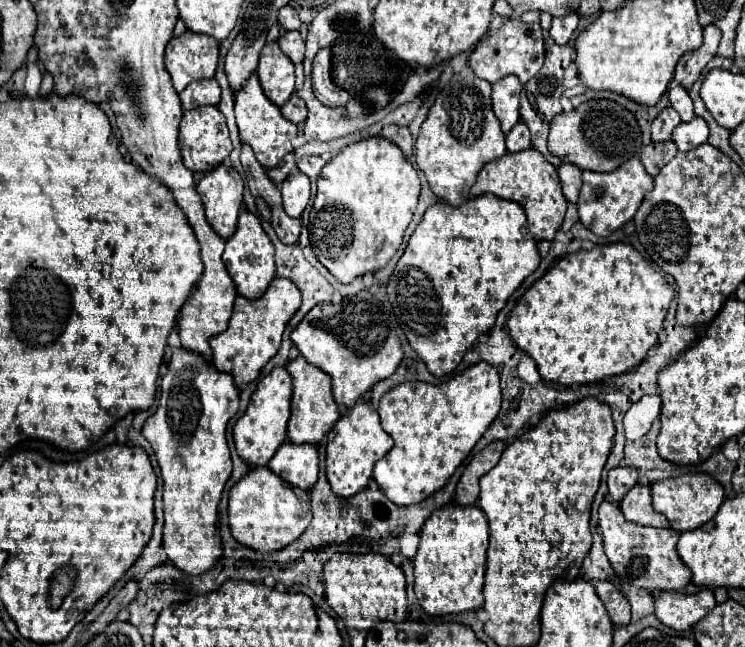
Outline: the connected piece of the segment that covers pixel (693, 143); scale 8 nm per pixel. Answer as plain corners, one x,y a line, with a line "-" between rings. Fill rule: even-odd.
694,117
688,123
680,123
672,135
672,141
676,143
680,153
696,149
698,145
706,143
706,139
708,139
708,125
702,117

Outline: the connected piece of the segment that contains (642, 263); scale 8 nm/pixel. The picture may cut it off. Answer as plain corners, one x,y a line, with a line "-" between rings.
608,243
590,251
576,251
560,257
550,271
536,281
510,313
508,329
516,347
536,361
544,381
560,385
584,385
604,377
622,375
642,363
646,353
658,341
674,289
668,279
654,271
650,263
628,243

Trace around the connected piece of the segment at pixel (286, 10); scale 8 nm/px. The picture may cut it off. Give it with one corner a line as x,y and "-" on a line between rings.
284,5
284,7
278,11
278,23
280,23
282,29
300,29
298,13
296,13
296,9
292,9
290,5

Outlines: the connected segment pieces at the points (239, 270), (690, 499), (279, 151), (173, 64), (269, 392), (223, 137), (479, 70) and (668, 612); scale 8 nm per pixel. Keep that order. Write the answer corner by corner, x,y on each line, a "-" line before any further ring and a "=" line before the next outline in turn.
250,211
240,213
236,233
230,239
226,239
226,251
224,251
222,259
228,267
230,277
234,279
238,295
248,297
248,299
258,299
260,295
264,295
264,291
268,289
270,281
276,275
276,271
274,271
274,245
270,243
266,231
262,229
260,219
=
686,473
686,475
680,475
680,477
674,477
674,479
664,479
664,481
658,481
652,485
652,505
654,505
654,511
656,513
662,513
668,521
670,521
670,527
676,529
676,531
692,531
700,525
704,525
708,519
712,519
718,511
718,507
722,505
724,501
724,489
720,483
716,483
712,477
708,479
708,475
704,473
=
252,75
246,81
244,91
240,91
236,95
236,99
234,99
234,111
236,111
236,123
238,123
240,137
254,149
254,155
256,155
258,163
264,169
276,167
286,153
294,151
292,141
296,139
298,129
296,129
296,125
292,125
288,119
282,117
280,107
276,107
272,101
268,101
268,97
264,95
264,91
262,91
256,75
=
186,31
166,45
166,69
180,93
198,79
212,79
218,63
218,41
210,35
=
276,367
270,375
266,375
258,383
244,417
240,417
240,421
234,427
236,451
252,467
268,465
268,461
274,457
278,447
286,441
286,425
290,419
290,401
292,401
292,377
286,371
286,367
=
198,107
184,113
180,123
180,151
184,157
184,165
194,173
212,171
222,163
224,157
230,155
232,141
228,135
226,119
218,111
218,107
=
520,19
508,21
508,23
504,23
504,27
500,27
500,31
490,33
474,47
474,51
468,57
468,63
470,63
472,71
488,83
494,83
506,75
516,75
520,79
520,83
524,85
542,69
542,63
544,63
542,29
538,23
528,25
528,23
522,23
=
700,589
698,593
662,591
654,597
654,615
662,625
674,631
692,629
714,607
716,601
712,589

